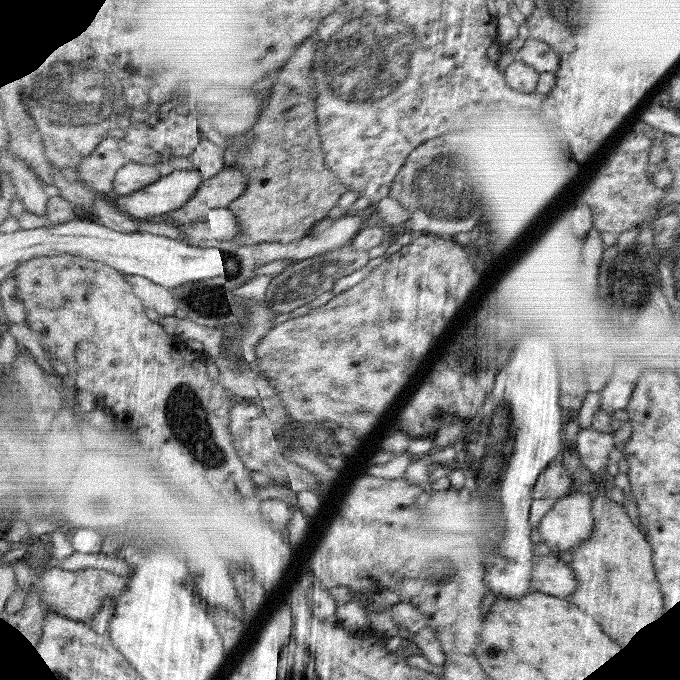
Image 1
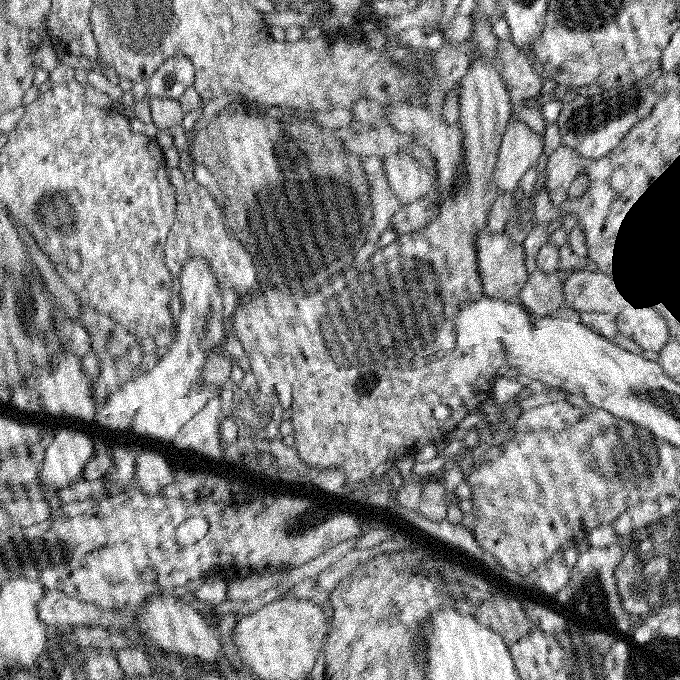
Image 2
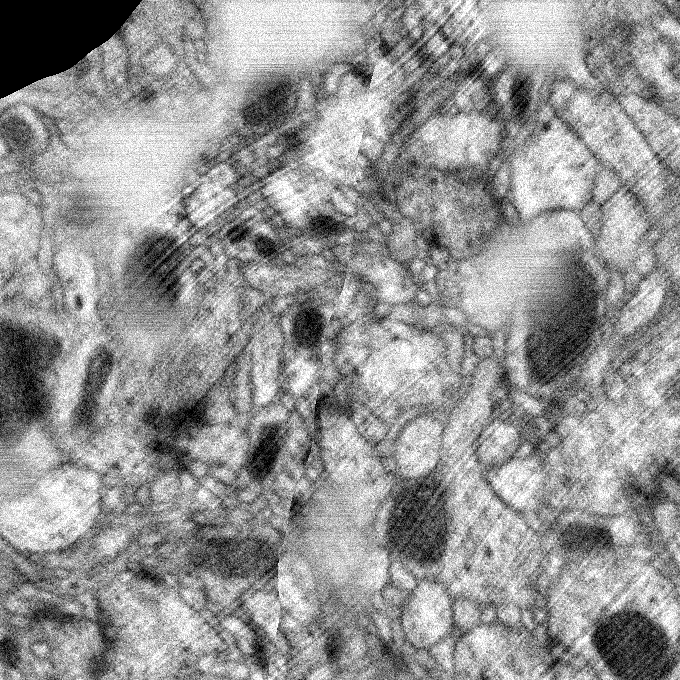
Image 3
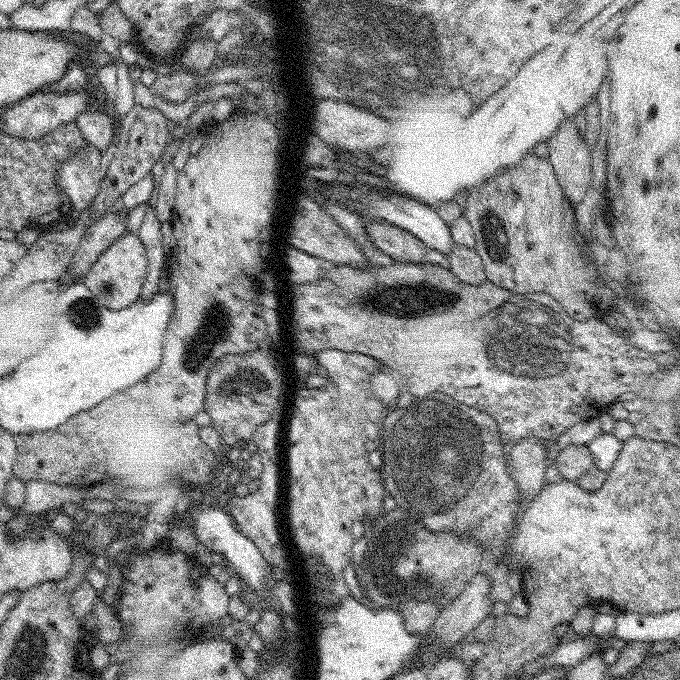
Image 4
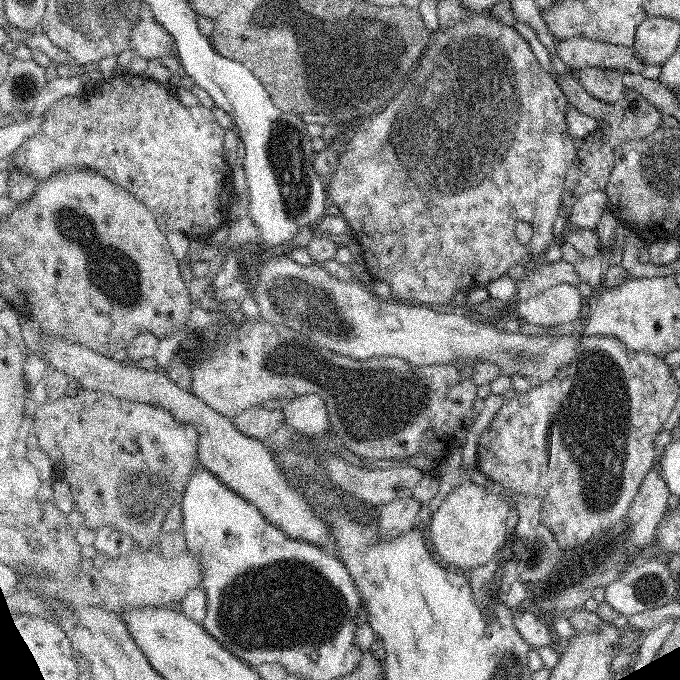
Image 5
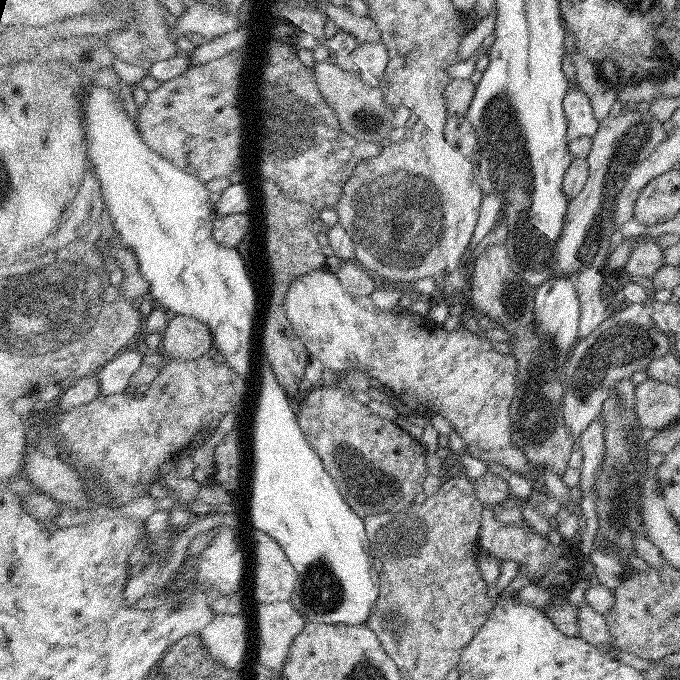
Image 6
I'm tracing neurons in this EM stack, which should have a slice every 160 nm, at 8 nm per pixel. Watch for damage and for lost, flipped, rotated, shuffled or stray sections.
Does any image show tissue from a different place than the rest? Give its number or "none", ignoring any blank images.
3

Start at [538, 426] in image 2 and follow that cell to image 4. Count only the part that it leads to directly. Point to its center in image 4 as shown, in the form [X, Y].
[208, 665]

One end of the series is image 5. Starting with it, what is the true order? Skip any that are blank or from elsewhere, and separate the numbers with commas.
5, 2, 1, 4, 6

